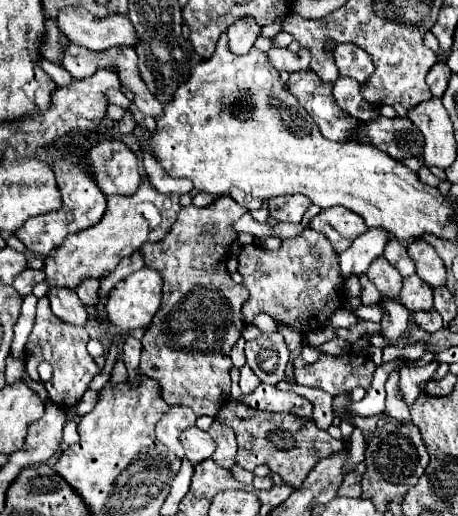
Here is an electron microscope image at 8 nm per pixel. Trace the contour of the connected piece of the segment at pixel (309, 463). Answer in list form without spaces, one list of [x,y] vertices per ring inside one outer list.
[[[230,399],[218,413],[218,421],[230,425],[238,439],[238,459],[236,463],[248,471],[254,471],[258,465],[268,465],[274,473],[282,477],[282,481],[294,489],[300,489],[300,483],[306,479],[308,471],[316,467],[316,463],[328,455],[336,455],[344,451],[346,443],[336,441],[316,427],[312,419],[304,419],[290,413],[270,413],[260,411],[242,401]]]

